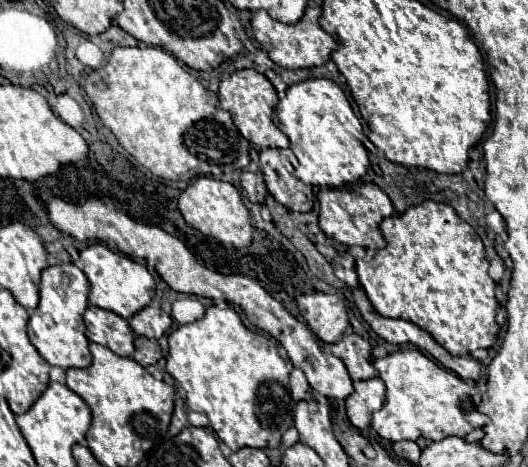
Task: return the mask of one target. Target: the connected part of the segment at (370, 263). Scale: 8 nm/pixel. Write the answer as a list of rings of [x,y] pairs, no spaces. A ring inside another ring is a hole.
[[[425,201],[417,207],[407,209],[405,213],[396,213],[381,223],[381,233],[387,241],[387,247],[379,250],[367,249],[365,257],[357,259],[355,271],[359,283],[365,289],[371,305],[383,317],[405,319],[427,333],[445,347],[451,355],[463,357],[473,353],[479,347],[491,347],[495,343],[499,325],[495,323],[497,299],[495,299],[495,281],[487,275],[485,249],[475,233],[475,229],[461,221],[453,207],[445,203]]]

